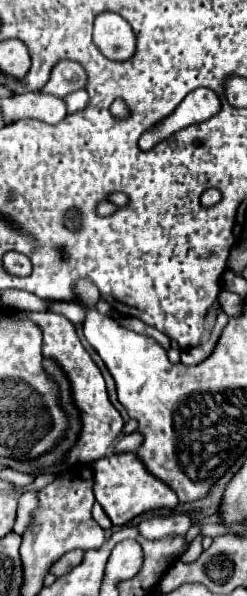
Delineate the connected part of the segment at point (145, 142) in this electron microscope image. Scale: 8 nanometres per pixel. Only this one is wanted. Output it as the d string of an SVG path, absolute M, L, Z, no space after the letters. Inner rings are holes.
M197 88L193 90L179 106L177 110L169 116L169 120L161 122L155 130L149 134L143 134L138 141L138 146L143 151L149 151L159 140L165 140L171 136L175 130L181 130L189 124L209 120L221 110L221 100L213 90L207 88Z

